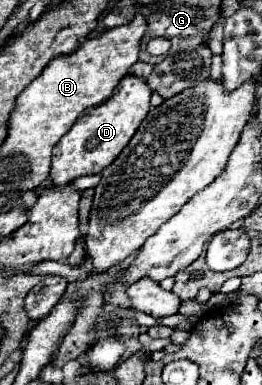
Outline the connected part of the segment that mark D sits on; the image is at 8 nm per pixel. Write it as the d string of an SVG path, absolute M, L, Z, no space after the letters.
M130 74L120 80L120 84L114 90L114 96L110 96L110 100L86 110L84 116L78 118L78 124L74 124L70 128L70 132L54 148L52 170L50 170L52 184L62 188L80 176L98 174L106 166L110 166L118 158L118 154L126 148L126 144L130 142L134 132L146 118L146 114L150 110L150 96L152 96L152 92L150 92L148 84L142 78L136 78Z

